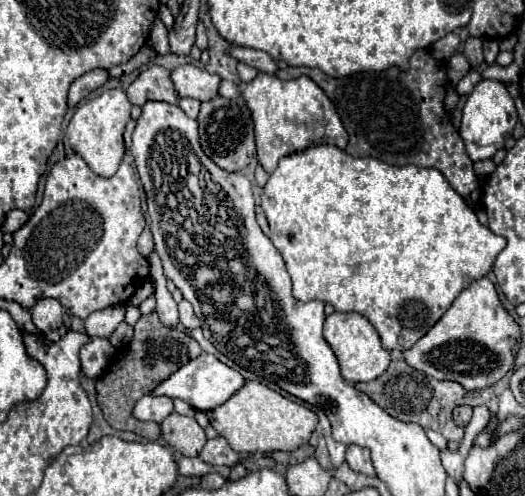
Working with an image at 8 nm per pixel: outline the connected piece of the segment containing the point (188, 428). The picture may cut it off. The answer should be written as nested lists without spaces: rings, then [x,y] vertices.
[[[171,413],[161,421],[161,435],[177,455],[185,457],[197,457],[207,441],[199,423],[193,417],[183,417],[179,413]]]

